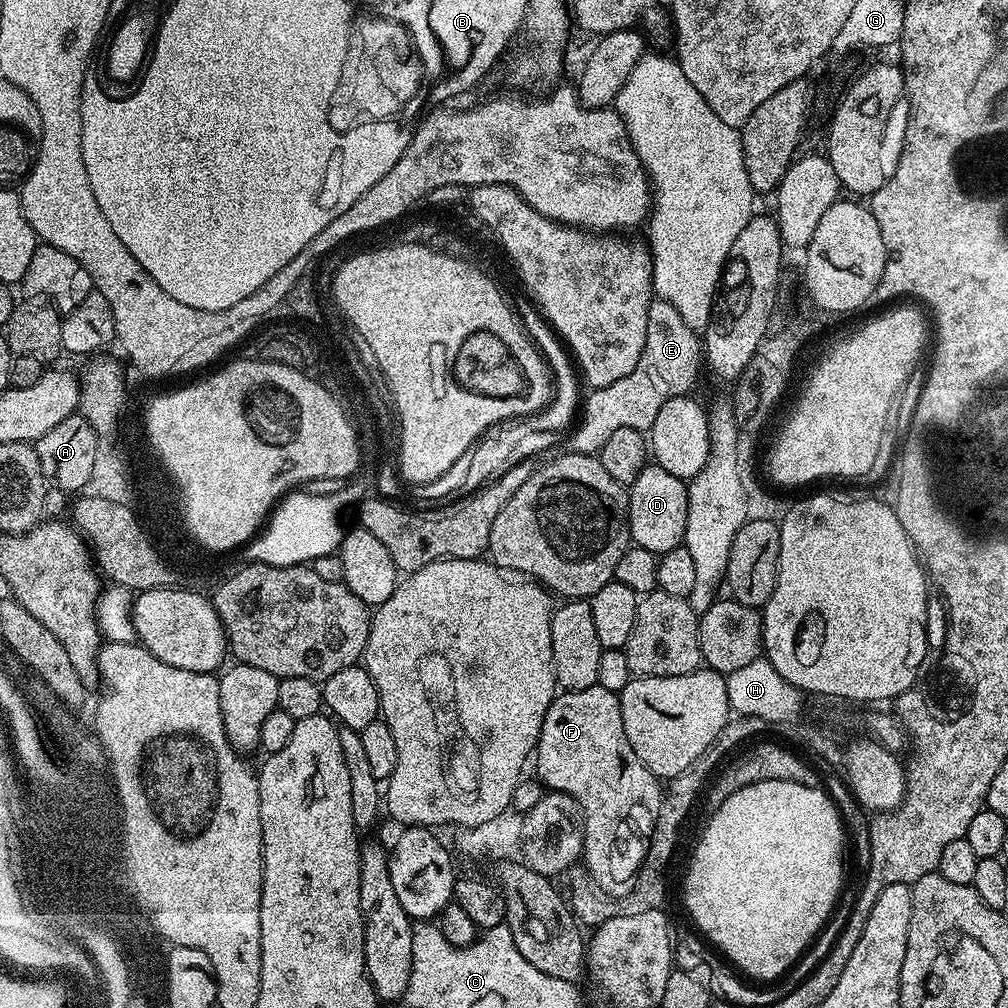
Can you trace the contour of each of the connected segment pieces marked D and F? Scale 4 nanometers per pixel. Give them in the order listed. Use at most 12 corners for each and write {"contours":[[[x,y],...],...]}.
{"contours":[[[654,462],[627,489],[628,535],[681,547],[688,484]],[[561,691],[535,775],[578,806],[584,868],[626,895],[662,784],[619,695]]]}

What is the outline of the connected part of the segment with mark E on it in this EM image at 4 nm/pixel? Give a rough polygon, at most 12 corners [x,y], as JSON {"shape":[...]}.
{"shape":[[653,299],[638,366],[583,401],[571,451],[651,429],[689,395],[702,340]]}

